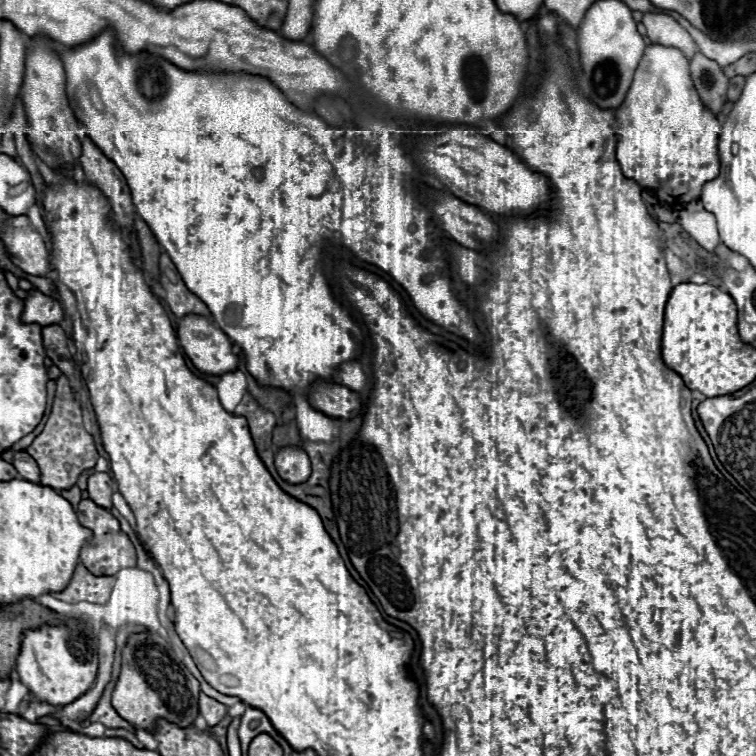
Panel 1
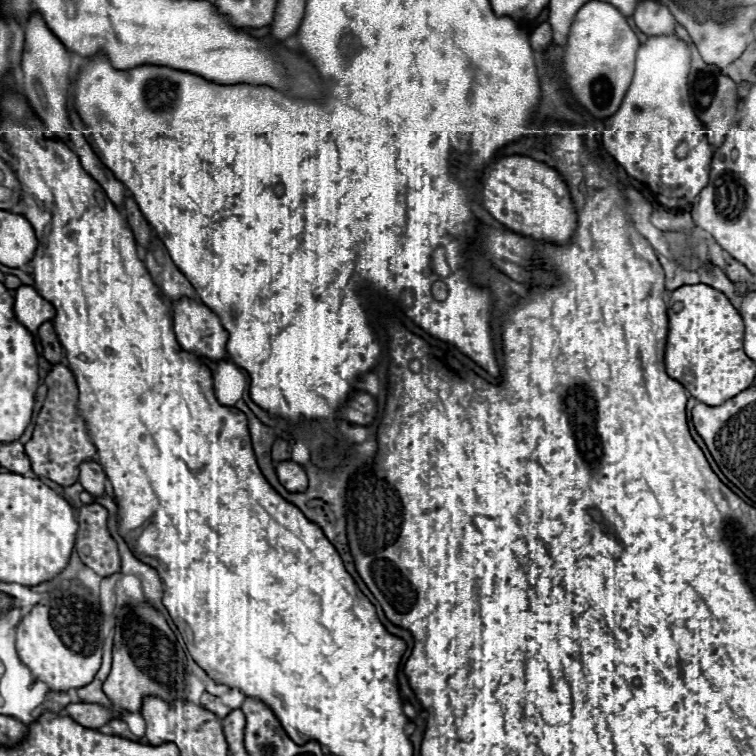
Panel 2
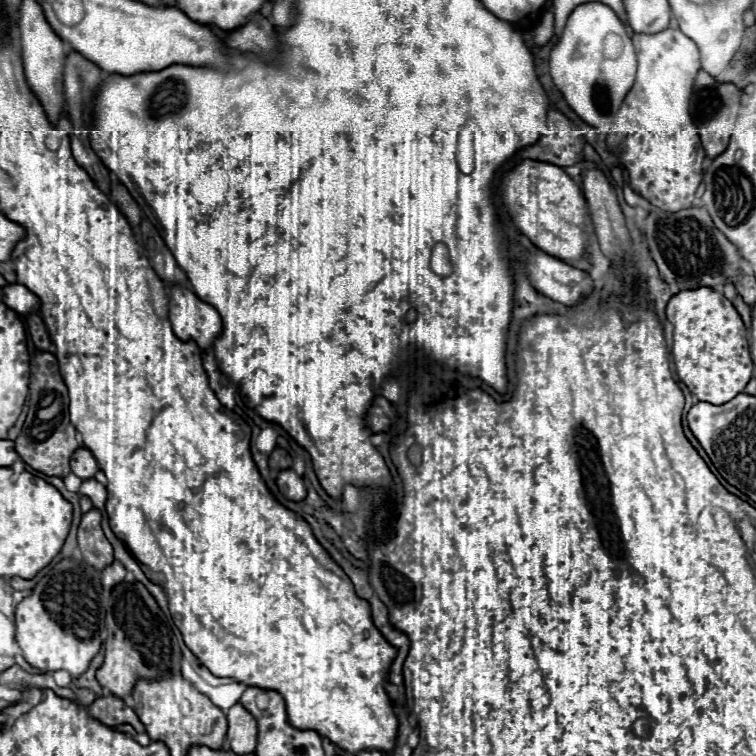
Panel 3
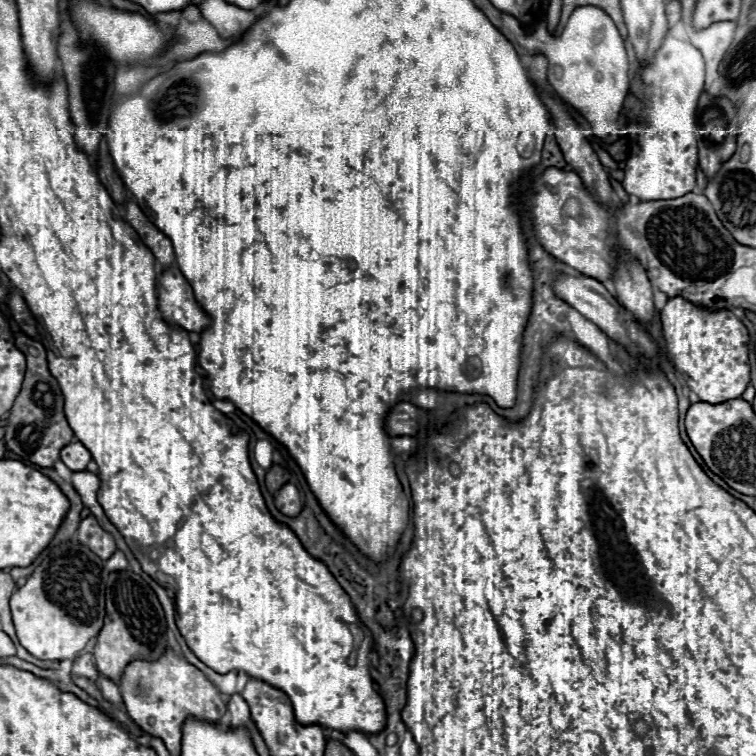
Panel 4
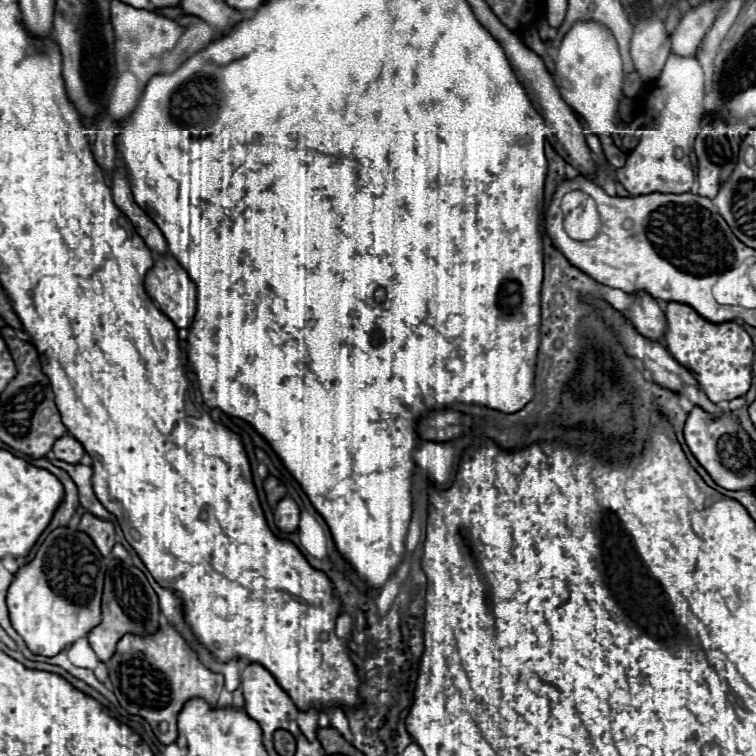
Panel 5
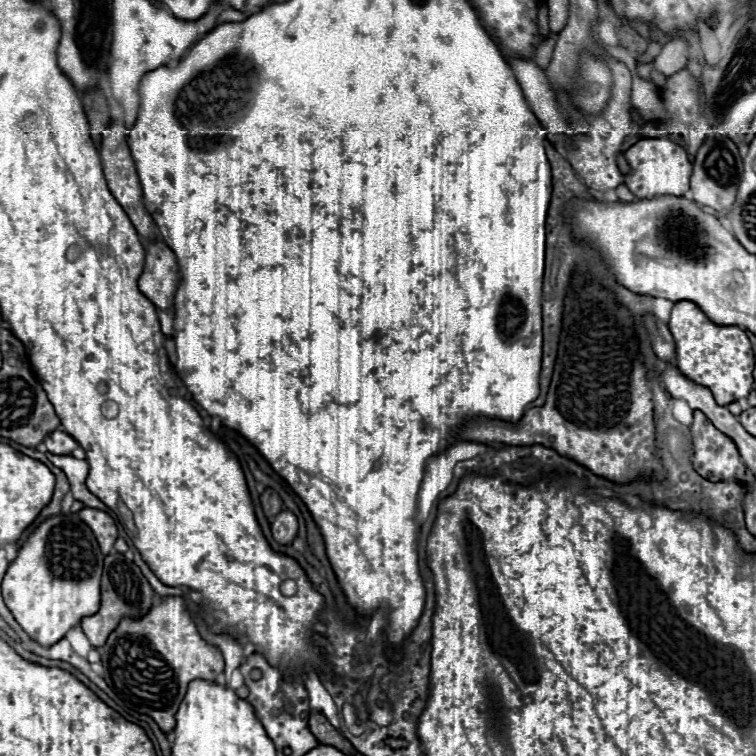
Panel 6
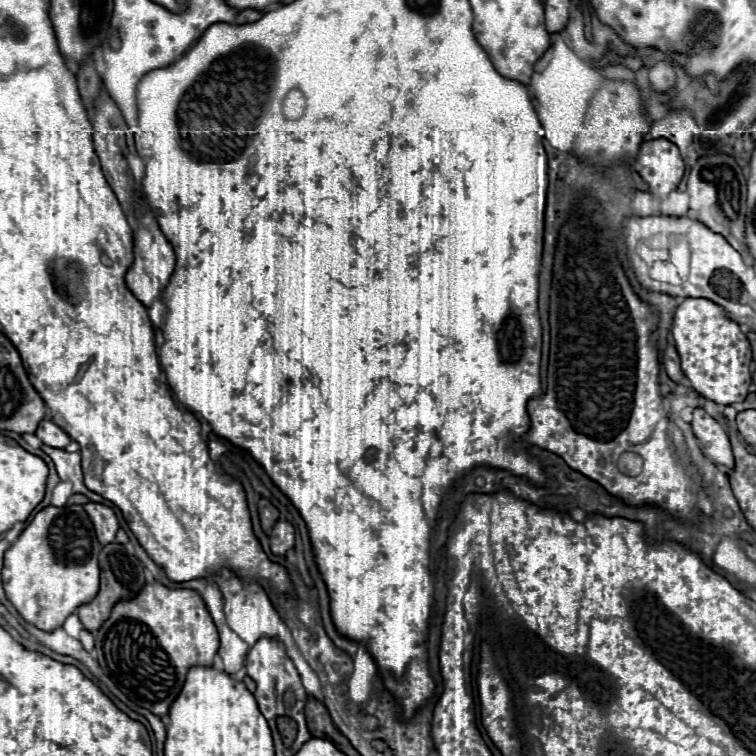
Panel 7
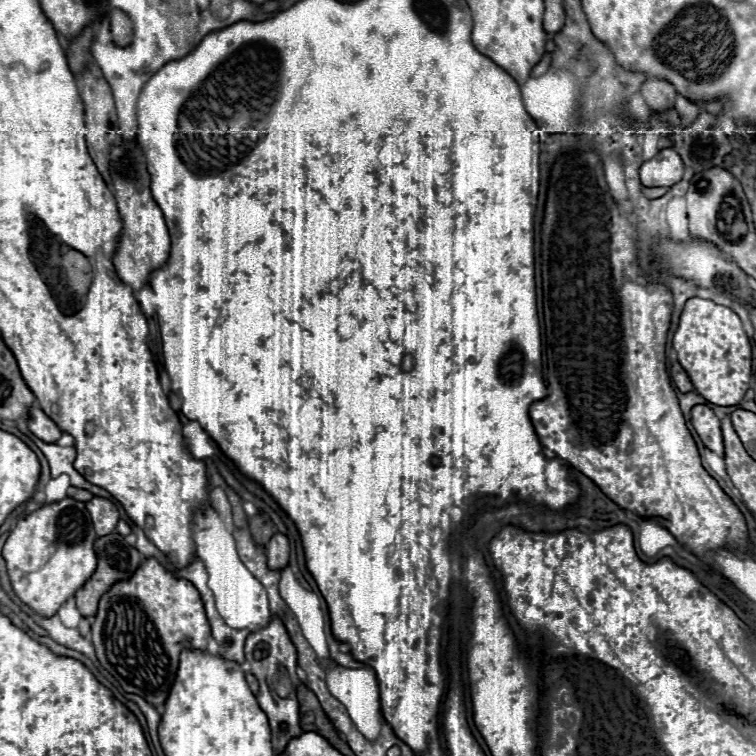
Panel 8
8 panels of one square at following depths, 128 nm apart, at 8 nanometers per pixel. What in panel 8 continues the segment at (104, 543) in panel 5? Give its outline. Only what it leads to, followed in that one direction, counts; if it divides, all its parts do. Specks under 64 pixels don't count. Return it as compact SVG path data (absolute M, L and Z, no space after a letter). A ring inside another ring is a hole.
M92 498L88 504L88 510L92 514L92 522L94 522L94 530L98 536L106 536L110 532L114 532L116 522L120 520L118 508L106 500L106 498Z

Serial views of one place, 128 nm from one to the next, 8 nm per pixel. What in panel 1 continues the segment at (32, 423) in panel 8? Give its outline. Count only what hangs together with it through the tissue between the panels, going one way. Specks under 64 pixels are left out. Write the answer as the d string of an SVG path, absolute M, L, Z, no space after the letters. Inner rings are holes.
M92 472L88 476L88 494L90 498L102 506L102 508L112 508L112 494L116 492L116 484L114 480L104 474L104 472Z

